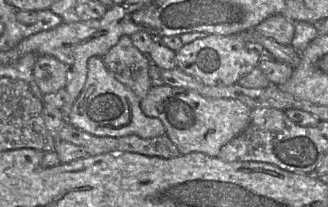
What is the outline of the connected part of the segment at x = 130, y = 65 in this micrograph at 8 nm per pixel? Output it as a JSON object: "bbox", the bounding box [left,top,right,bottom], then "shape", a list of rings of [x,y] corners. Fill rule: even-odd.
{"bbox":[103,36,152,100],"shape":[[[122,36],[103,57],[106,68],[122,84],[130,88],[142,100],[152,87],[149,78],[150,60],[132,43],[130,36]]]}

